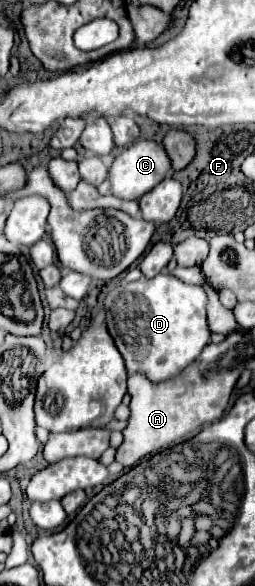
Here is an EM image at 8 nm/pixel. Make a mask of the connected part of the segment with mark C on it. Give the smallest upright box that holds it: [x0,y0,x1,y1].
[108,141,170,201]

